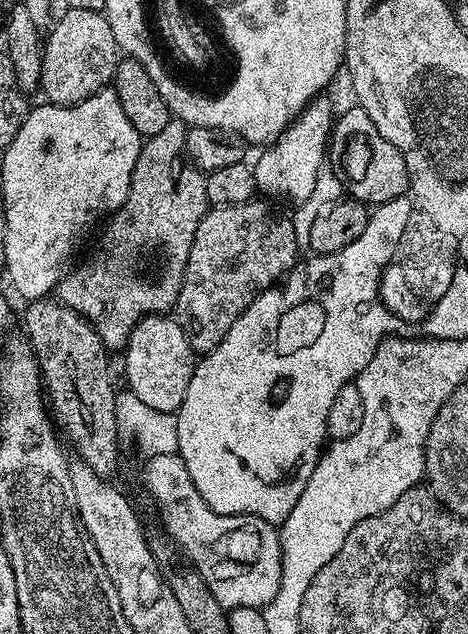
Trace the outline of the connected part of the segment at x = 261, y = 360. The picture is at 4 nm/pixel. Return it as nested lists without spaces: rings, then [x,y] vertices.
[[[356,240],[351,242],[351,246],[343,246],[343,250],[335,254],[326,256],[313,254],[308,257],[310,260],[302,259],[283,282],[268,288],[265,292],[260,292],[251,302],[251,306],[247,306],[245,313],[237,319],[235,326],[227,330],[227,338],[223,338],[223,342],[219,342],[215,350],[204,353],[196,361],[191,374],[191,386],[187,386],[187,394],[183,398],[181,407],[176,411],[179,432],[176,455],[180,456],[187,466],[187,474],[191,474],[191,482],[195,482],[195,490],[199,490],[203,502],[207,502],[211,510],[224,516],[258,516],[274,526],[280,525],[282,520],[289,517],[291,510],[295,510],[295,502],[299,502],[299,494],[303,494],[307,486],[307,478],[311,478],[311,470],[315,470],[326,447],[325,431],[331,402],[335,402],[335,398],[341,393],[345,384],[356,381],[358,374],[367,366],[367,362],[371,362],[381,341],[389,336],[384,313],[378,307],[378,299],[374,297],[376,282],[373,280],[373,262],[365,254],[365,250],[369,248],[371,246]]]

